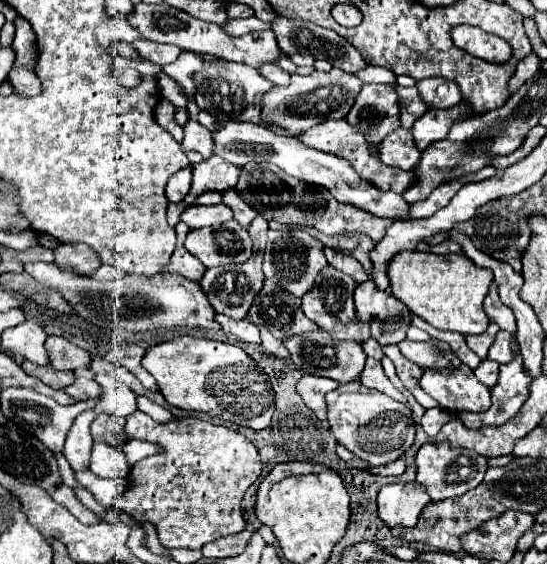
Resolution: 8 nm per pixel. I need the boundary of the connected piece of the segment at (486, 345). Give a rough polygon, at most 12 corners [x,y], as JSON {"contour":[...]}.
{"contour":[[489,322],[483,334],[465,336],[469,346],[481,360],[487,358],[497,324]]}

